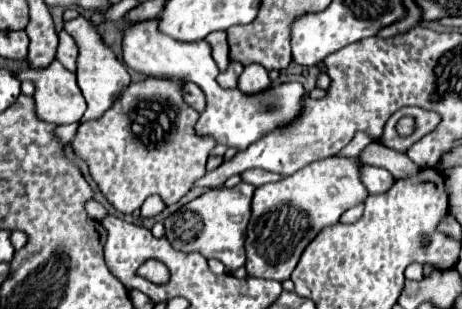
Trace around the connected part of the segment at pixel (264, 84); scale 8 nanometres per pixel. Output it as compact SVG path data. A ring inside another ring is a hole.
M259 64L245 66L243 74L239 76L239 90L243 90L245 94L261 92L269 86L271 86L271 80L267 76L267 70L263 70L263 66L259 66Z

